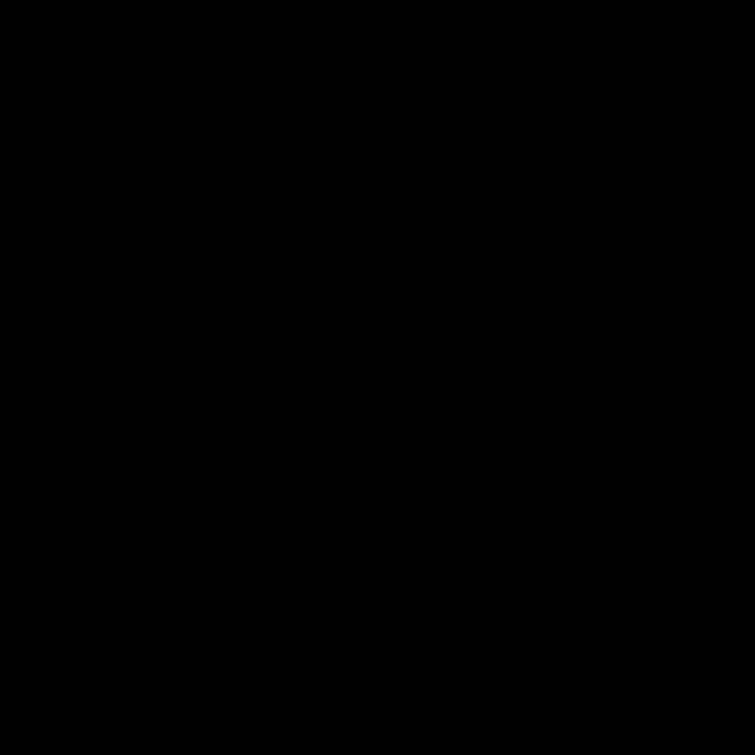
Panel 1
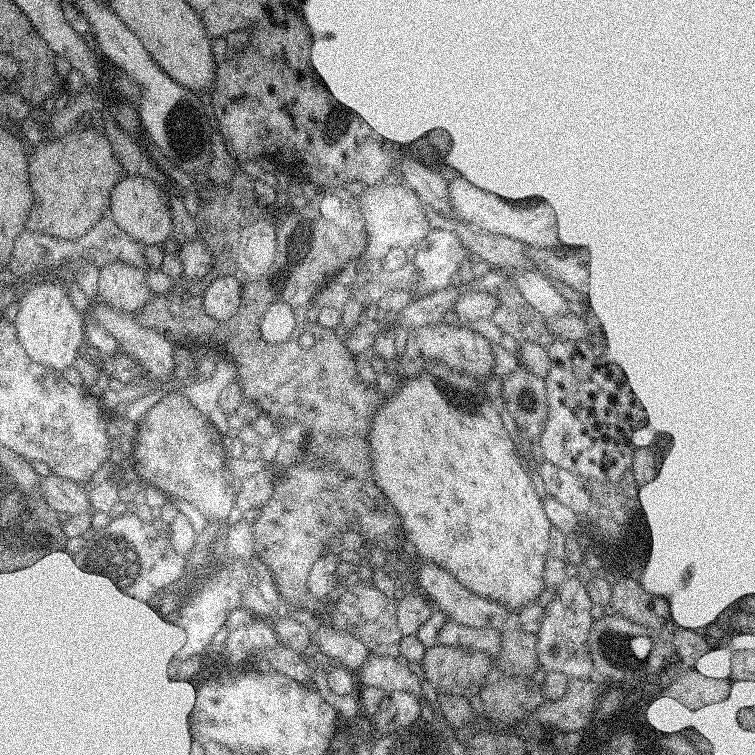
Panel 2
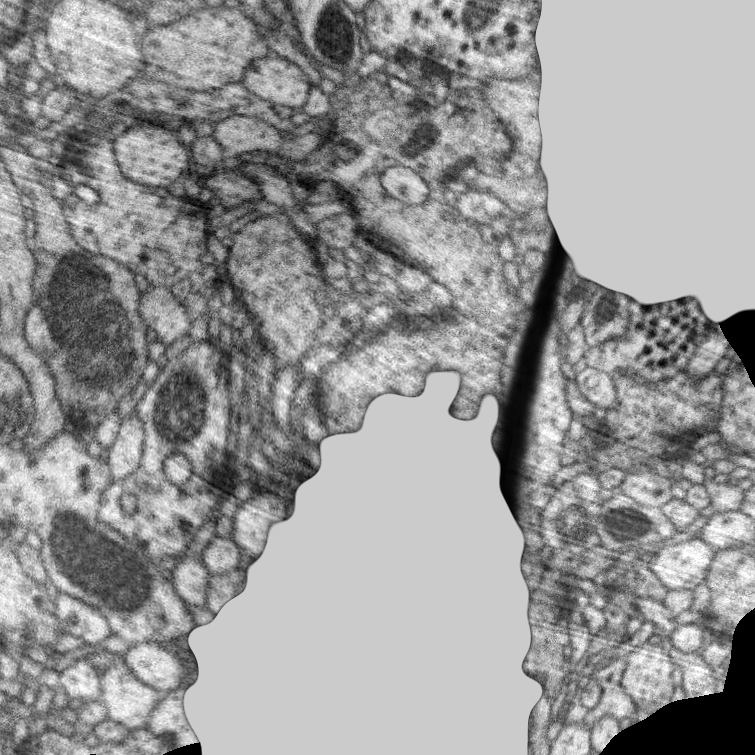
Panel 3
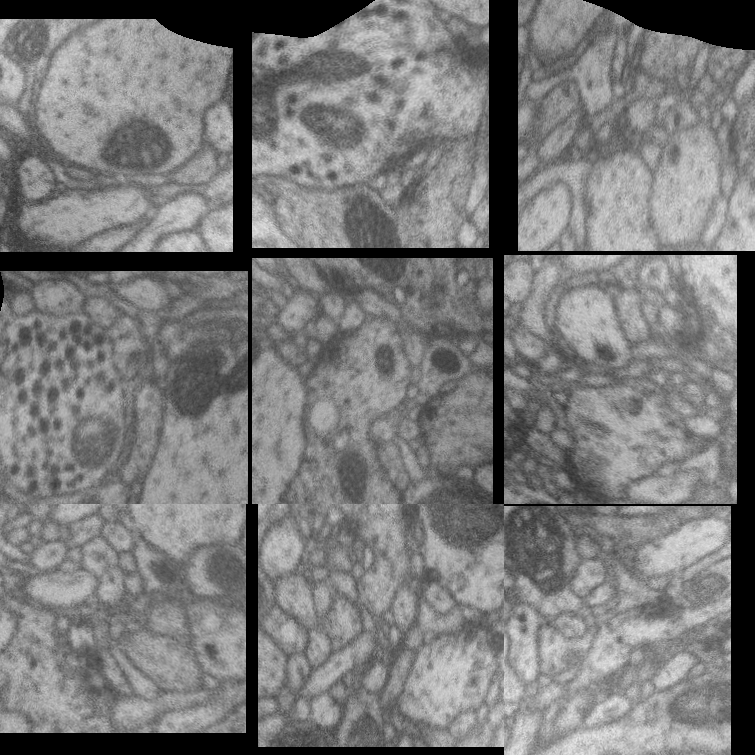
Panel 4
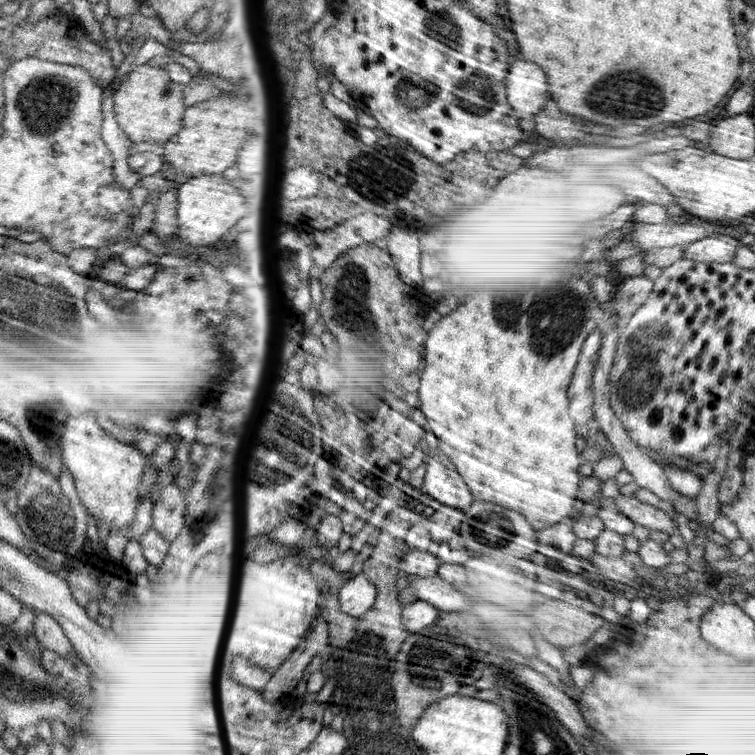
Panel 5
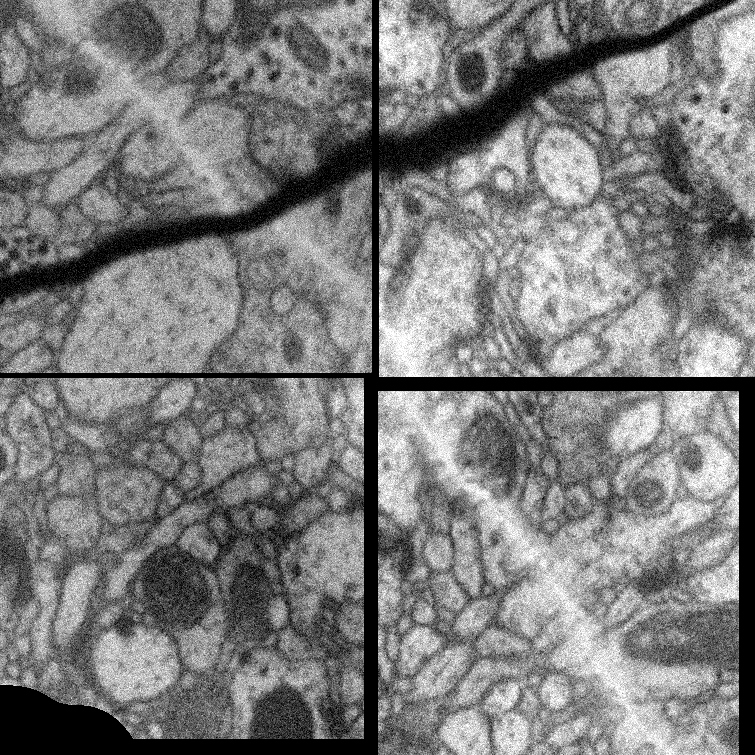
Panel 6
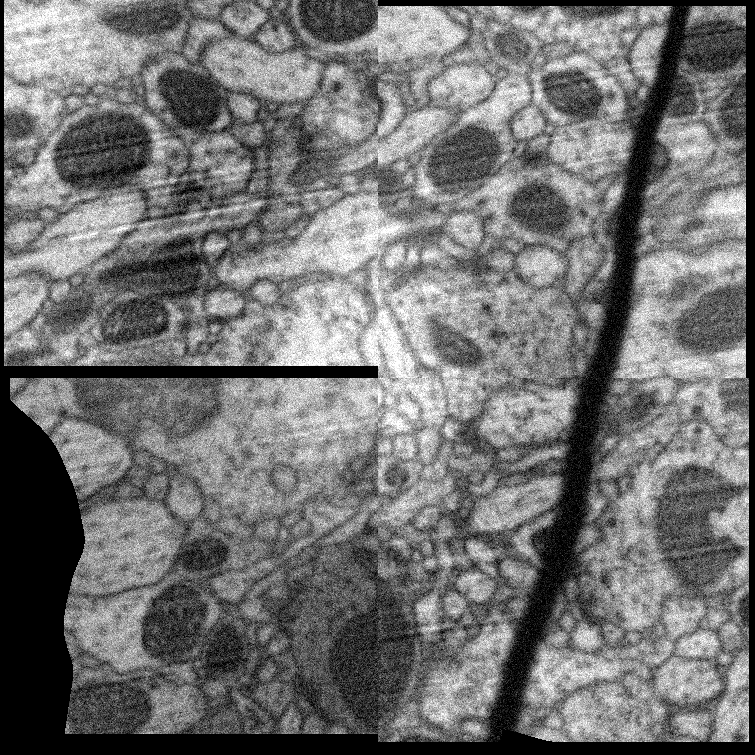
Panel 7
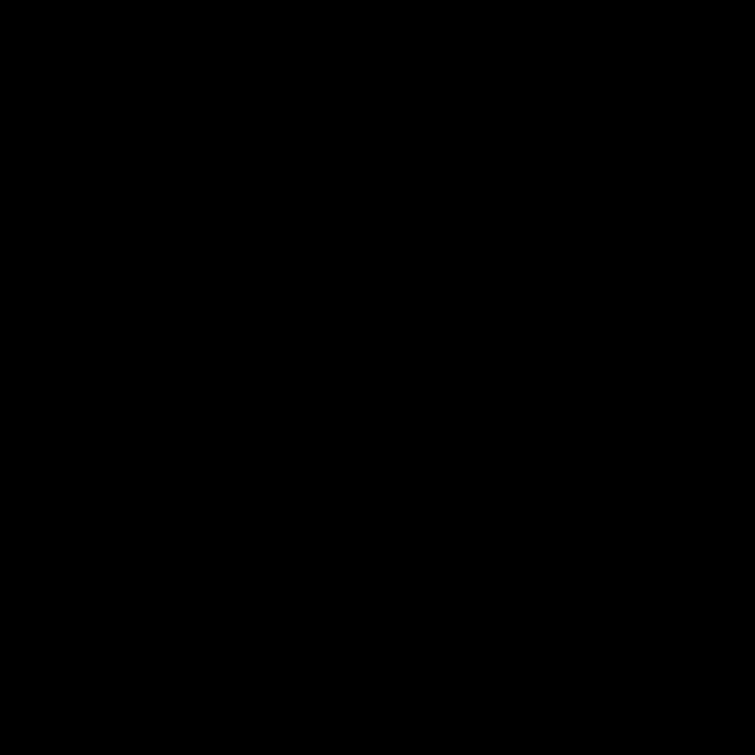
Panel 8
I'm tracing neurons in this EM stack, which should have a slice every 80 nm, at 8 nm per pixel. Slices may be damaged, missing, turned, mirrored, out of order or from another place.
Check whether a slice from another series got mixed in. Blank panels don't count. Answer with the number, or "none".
7

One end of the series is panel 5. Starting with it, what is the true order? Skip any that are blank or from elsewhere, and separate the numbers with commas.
5, 4, 6, 2, 3

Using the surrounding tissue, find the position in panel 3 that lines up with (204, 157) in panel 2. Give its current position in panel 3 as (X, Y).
(345, 50)

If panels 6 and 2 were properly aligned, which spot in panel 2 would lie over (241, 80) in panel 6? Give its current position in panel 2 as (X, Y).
(383, 174)

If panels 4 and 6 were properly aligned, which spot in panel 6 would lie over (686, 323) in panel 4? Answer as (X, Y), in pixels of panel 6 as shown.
(658, 160)

